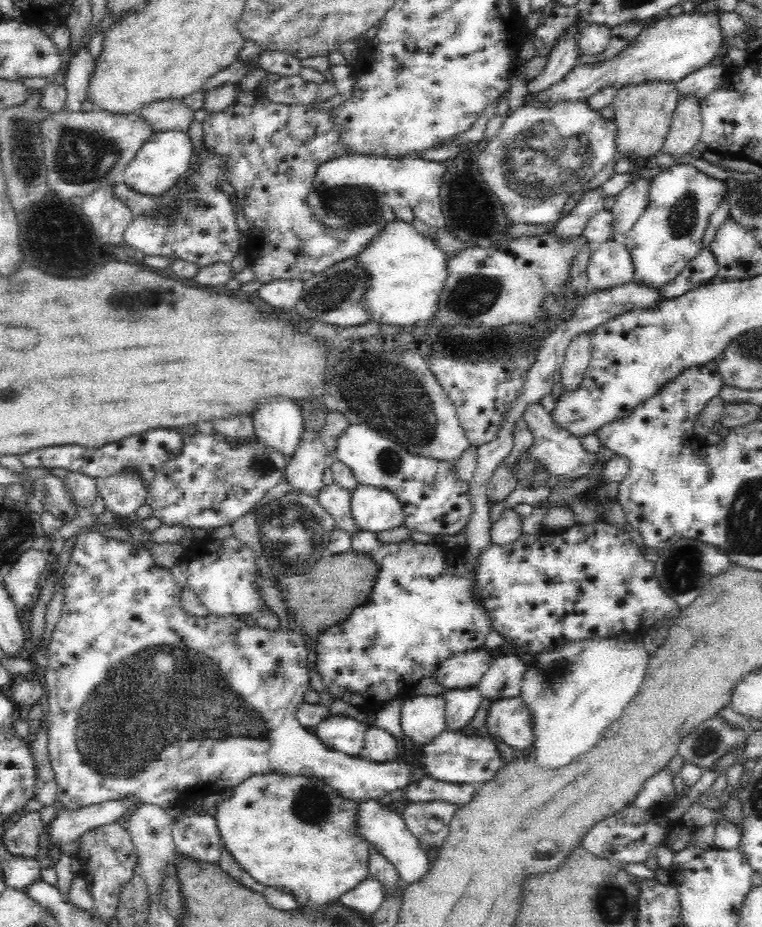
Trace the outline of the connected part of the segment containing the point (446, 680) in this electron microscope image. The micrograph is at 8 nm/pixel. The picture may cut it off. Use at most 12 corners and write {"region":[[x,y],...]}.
{"region":[[485,647],[440,661],[446,691],[476,688],[491,660]]}

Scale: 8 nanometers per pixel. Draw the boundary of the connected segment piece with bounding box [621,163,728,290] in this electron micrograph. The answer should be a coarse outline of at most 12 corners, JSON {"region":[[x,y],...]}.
{"region":[[694,164],[662,169],[621,238],[632,282],[660,290],[701,251],[727,192]]}

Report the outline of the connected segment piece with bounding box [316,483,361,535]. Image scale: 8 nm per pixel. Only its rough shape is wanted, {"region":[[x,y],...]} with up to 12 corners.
{"region":[[336,483],[316,498],[334,518],[335,529],[351,535],[357,528],[351,492]]}

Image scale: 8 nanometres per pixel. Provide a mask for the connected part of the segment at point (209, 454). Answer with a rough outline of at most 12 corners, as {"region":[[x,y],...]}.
{"region":[[217,432],[184,436],[147,492],[162,524],[232,525],[288,459]]}

